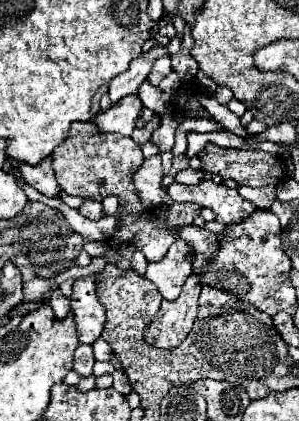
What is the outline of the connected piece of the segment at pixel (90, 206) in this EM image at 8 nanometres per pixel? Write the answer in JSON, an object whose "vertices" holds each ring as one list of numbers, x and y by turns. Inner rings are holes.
{"vertices":[[91,199,85,203,83,211,85,211,85,215,87,215,89,219,99,219,99,217,105,217,103,205,101,205,101,203,97,203,97,201,91,201]]}

